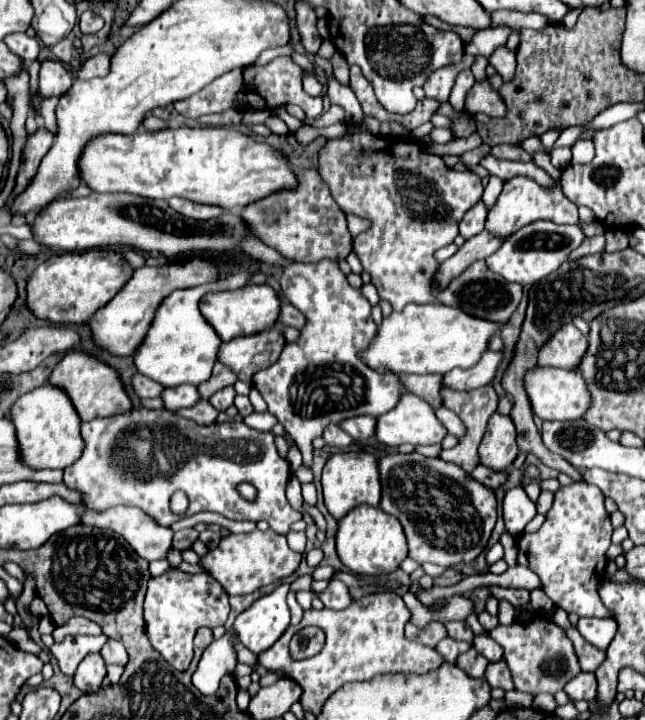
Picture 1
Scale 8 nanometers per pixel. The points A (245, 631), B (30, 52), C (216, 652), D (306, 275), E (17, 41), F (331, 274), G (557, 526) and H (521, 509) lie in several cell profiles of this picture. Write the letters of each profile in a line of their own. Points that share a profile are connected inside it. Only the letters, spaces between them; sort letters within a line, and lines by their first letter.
A
B E
C
D F
G
H

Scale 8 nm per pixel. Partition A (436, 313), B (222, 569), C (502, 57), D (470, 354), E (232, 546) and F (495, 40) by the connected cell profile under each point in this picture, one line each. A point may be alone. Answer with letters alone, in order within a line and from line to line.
A D
B E
C
F

